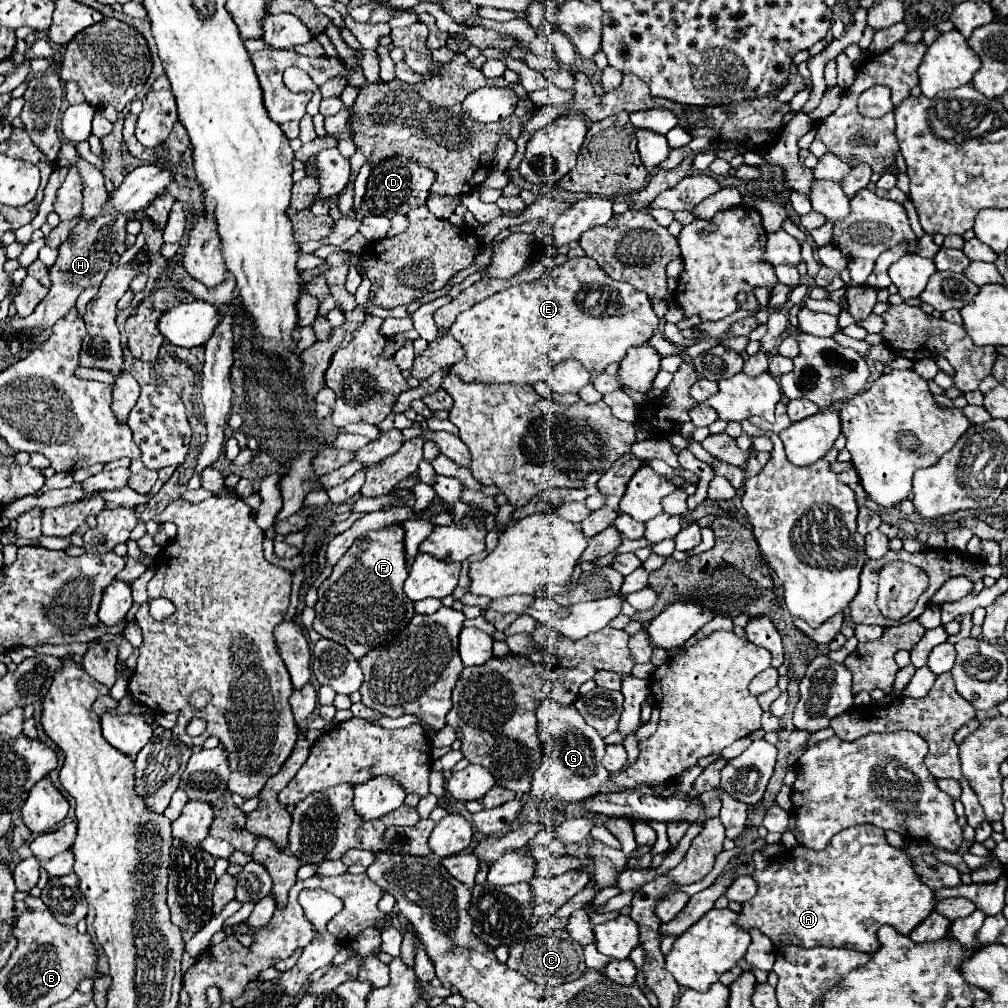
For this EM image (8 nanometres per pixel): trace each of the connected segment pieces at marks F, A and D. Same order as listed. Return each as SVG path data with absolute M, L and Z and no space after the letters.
M393 525L381 531L369 531L349 547L333 567L333 573L321 583L313 629L325 639L341 643L359 661L369 651L397 637L415 617L413 601L403 593L407 575L405 529Z
M871 823L855 825L837 833L823 851L813 851L803 845L783 851L777 859L771 859L763 871L753 871L753 879L759 889L751 901L743 903L739 925L747 931L753 927L759 929L773 941L773 945L849 947L875 953L881 947L877 939L877 929L881 925L893 925L899 933L909 935L911 929L935 909L933 891L917 875L913 859L905 849L889 845L885 831Z
M391 155L389 159L383 159L373 167L363 201L373 215L393 217L397 213L409 213L411 209L425 205L433 183L435 183L435 173L431 169L419 165L415 159L403 155Z

